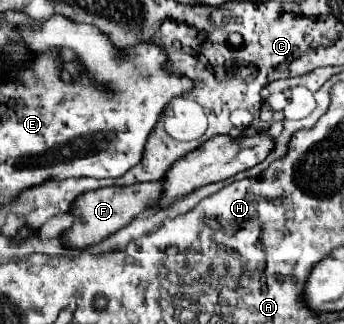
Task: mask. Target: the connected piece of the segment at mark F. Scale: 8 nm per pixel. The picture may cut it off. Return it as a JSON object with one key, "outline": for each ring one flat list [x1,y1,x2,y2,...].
{"outline":[[161,179,149,181,149,183,137,183,137,185,129,185,129,187,105,187,105,189,85,193,77,199,77,203,73,207,75,223,69,231,63,233,63,241,71,249,83,249,83,247,95,245,95,243,103,241,105,237,109,237,111,233,115,233,117,229,121,229,123,225,131,223,139,213,155,209,161,195,163,195]]}

